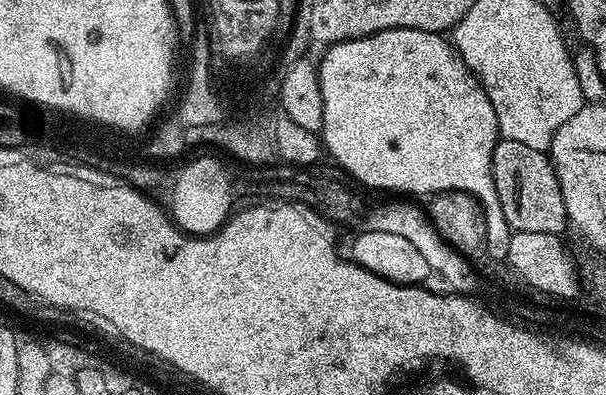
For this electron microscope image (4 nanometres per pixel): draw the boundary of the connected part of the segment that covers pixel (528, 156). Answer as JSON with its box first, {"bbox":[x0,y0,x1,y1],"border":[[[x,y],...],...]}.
{"bbox":[491,139,567,234],"border":[[[498,139],[491,158],[491,178],[495,178],[495,194],[499,194],[499,206],[503,206],[503,218],[513,232],[527,234],[564,233],[567,228],[563,190],[553,169],[553,161],[542,150],[531,150],[523,142]]]}

